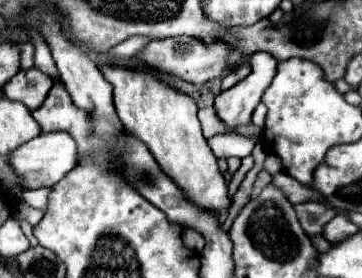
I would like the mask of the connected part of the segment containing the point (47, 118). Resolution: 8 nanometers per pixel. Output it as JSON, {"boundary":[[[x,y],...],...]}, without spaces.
{"boundary":[[[54,81],[48,99],[32,115],[40,123],[42,131],[68,131],[78,143],[80,159],[86,159],[90,151],[102,147],[102,143],[92,137],[92,119],[88,111],[78,109],[72,103],[60,81]]]}

